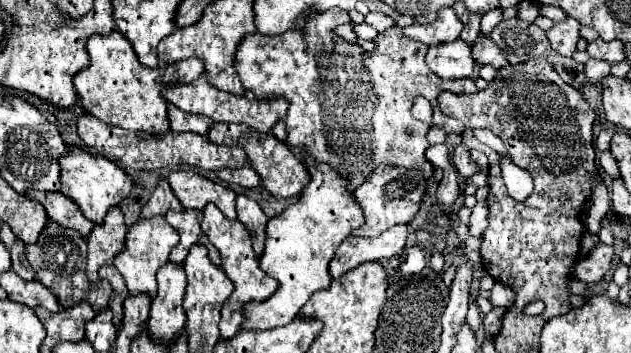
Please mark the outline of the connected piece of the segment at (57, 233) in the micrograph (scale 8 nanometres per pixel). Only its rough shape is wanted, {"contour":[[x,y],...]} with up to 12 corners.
{"contour":[[49,220],[27,246],[35,278],[63,308],[107,308],[113,288],[85,276],[87,244]]}

